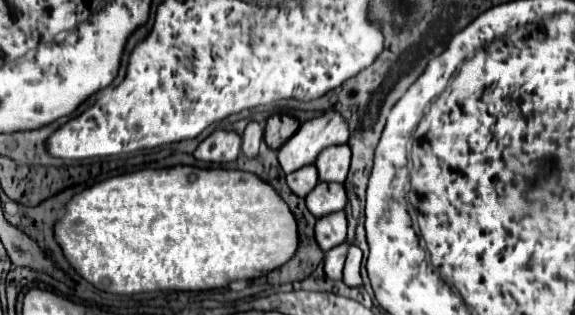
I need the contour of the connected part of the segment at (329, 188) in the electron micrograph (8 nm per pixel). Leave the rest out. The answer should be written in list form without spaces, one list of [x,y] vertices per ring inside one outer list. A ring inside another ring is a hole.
[[[319,182],[309,196],[305,198],[309,212],[315,218],[323,218],[327,214],[339,212],[345,208],[347,204],[347,196],[345,196],[345,188],[343,184],[327,184],[327,182]]]

